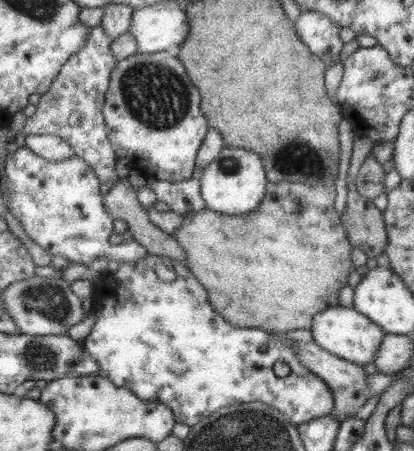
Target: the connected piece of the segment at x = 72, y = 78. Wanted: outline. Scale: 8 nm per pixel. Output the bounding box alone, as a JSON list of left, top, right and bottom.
[20,25,118,183]

